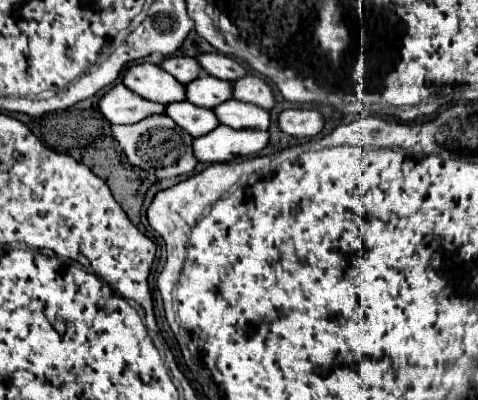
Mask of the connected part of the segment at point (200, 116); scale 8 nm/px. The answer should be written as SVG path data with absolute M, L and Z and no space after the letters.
M187 100L183 102L171 102L165 106L165 114L175 120L183 130L187 130L193 138L199 138L207 132L211 132L219 120L209 108L199 108Z

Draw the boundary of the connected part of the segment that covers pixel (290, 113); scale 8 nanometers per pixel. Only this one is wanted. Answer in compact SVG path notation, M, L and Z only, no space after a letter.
M289 108L279 114L279 130L295 138L311 138L321 132L323 118L311 108Z

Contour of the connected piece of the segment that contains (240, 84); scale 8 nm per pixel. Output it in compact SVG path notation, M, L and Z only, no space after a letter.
M247 74L245 78L233 80L233 98L239 102L257 104L259 108L271 110L273 108L273 92L263 78Z

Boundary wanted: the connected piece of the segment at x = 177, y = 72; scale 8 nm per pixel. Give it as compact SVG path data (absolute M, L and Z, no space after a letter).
M167 56L167 58L163 58L159 62L159 66L165 72L169 72L171 76L175 76L181 84L195 80L197 74L199 74L199 70L201 70L199 62L193 60L193 58L189 58L189 56Z

